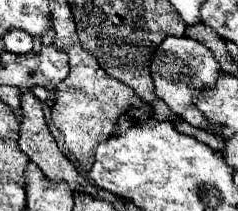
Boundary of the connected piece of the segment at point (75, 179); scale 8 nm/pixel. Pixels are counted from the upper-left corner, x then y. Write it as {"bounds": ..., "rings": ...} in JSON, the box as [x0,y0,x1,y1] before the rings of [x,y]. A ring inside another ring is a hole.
{"bounds":[19,91,97,195],"rings":[[[23,91],[21,93],[21,111],[23,111],[23,117],[21,117],[21,127],[19,127],[19,147],[21,151],[33,161],[37,163],[37,167],[53,181],[61,181],[61,183],[67,183],[73,191],[81,191],[81,193],[87,193],[87,195],[95,195],[97,189],[85,179],[79,175],[79,171],[75,169],[75,165],[63,155],[63,151],[57,147],[57,141],[53,139],[47,123],[45,123],[45,115],[43,115],[43,103],[31,93],[31,91]]]}

